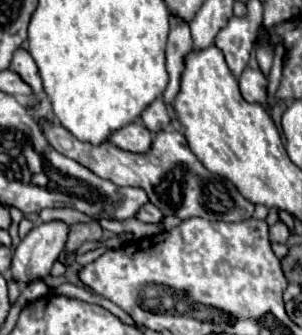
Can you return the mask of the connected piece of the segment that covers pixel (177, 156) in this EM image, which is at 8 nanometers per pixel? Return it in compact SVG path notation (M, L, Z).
M59 123L45 127L47 141L51 147L55 147L59 153L75 159L77 163L85 165L93 173L97 173L103 179L111 179L115 185L131 185L145 189L149 201L157 205L165 215L175 215L179 219L189 217L203 217L207 221L245 221L253 215L253 203L247 201L235 185L231 185L225 177L213 175L207 171L193 151L189 149L185 135L179 131L161 131L153 137L153 145L149 153L137 155L123 151L115 147L113 143L105 145L89 145L83 141L77 141L67 129L63 129Z

